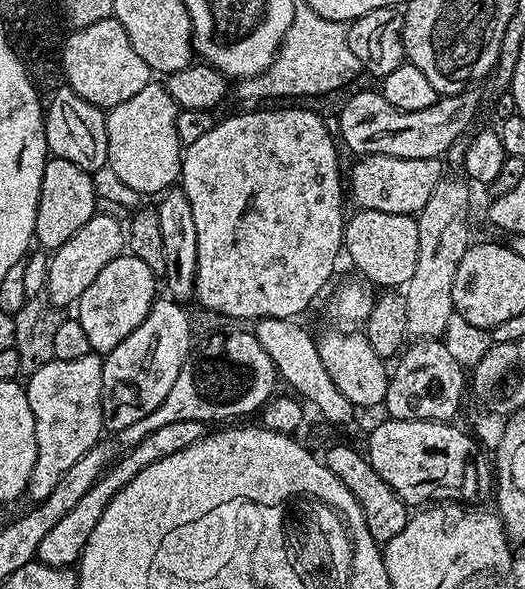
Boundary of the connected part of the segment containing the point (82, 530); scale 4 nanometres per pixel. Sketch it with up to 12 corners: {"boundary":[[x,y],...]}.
{"boundary":[[174,420],[143,436],[39,543],[36,561],[73,568],[107,504],[143,468],[207,433]]}

